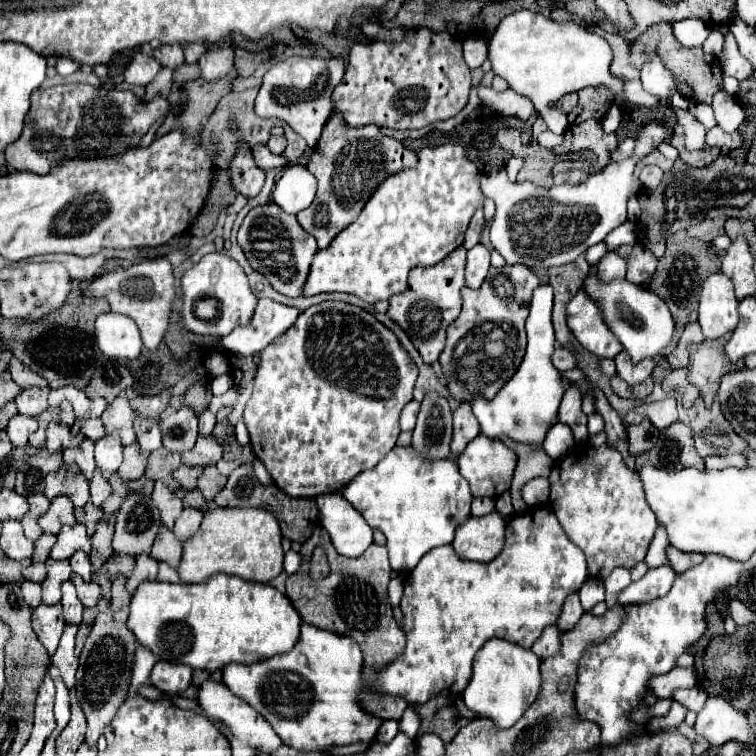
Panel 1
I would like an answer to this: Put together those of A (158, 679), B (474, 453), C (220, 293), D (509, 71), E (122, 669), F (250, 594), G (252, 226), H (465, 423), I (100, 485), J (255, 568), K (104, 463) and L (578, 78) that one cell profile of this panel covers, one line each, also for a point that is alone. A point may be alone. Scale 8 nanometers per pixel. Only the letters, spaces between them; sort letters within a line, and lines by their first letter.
A
B
C
D L
E
F
G
H
I
J
K

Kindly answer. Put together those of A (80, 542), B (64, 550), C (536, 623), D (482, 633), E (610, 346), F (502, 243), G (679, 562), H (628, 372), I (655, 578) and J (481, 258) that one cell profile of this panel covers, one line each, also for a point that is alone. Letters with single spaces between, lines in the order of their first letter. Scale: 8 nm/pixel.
A B
C D
E
F
G
H
I
J

